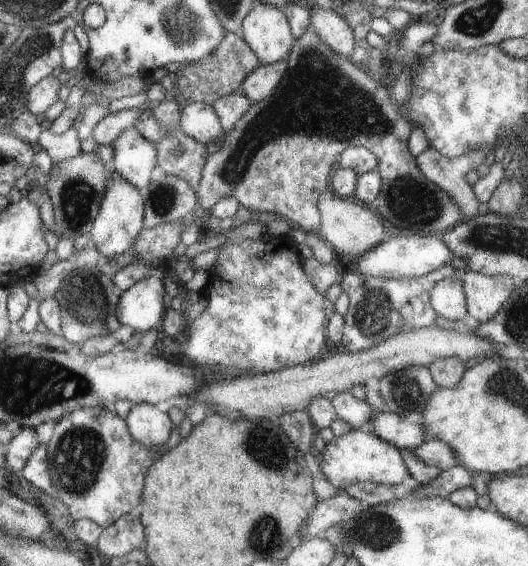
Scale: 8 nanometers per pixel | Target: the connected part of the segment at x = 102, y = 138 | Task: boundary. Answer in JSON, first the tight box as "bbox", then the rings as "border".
{"bbox":[92,107,142,146],"border":[[[138,107],[130,108],[129,110],[122,109],[118,112],[110,113],[100,120],[92,132],[98,144],[112,146],[121,136],[121,133],[134,127],[142,112],[142,108],[140,109]]]}

